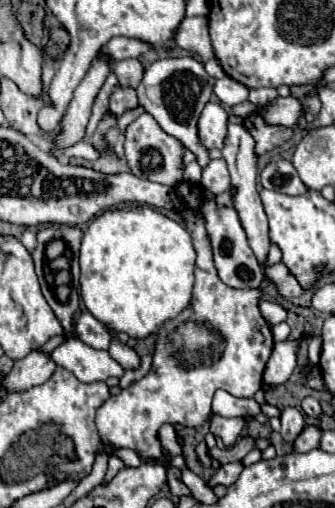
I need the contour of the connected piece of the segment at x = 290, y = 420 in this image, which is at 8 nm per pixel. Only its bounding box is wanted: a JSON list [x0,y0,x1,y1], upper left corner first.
[281,407,305,441]

